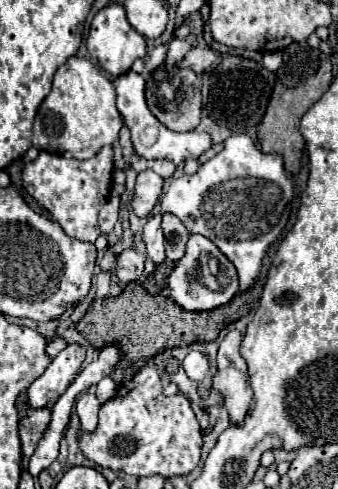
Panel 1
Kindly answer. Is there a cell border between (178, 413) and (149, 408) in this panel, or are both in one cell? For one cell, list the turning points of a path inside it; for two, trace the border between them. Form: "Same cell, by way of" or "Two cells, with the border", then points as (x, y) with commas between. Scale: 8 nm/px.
Same cell, by way of (166, 411)

